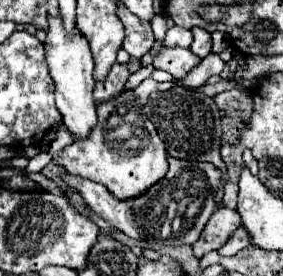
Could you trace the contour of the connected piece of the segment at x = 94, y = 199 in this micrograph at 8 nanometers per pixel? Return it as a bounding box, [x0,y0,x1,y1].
[66,157,222,247]

